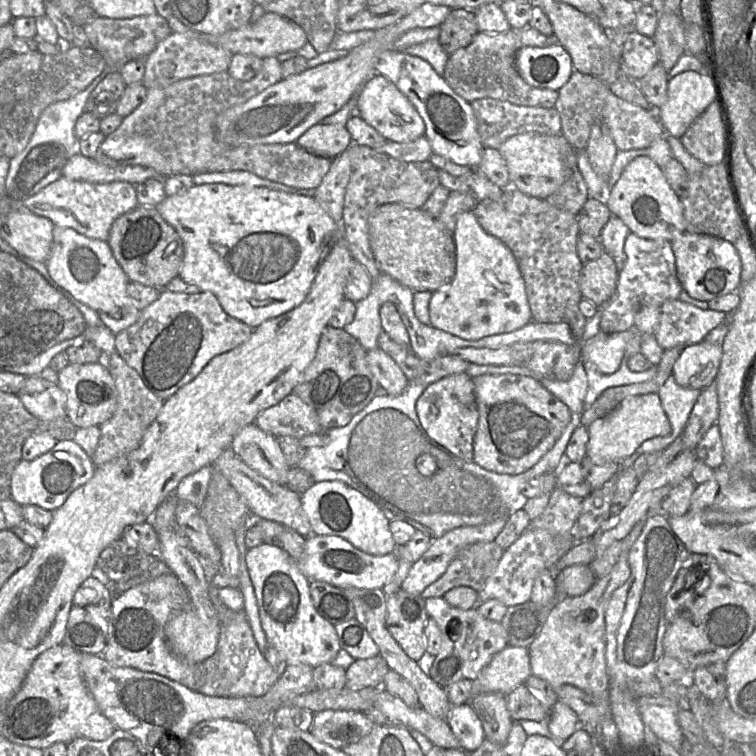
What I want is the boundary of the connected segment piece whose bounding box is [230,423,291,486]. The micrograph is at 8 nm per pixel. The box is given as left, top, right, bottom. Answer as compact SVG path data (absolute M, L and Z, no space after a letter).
M255 423L243 427L233 438L230 449L252 470L271 482L286 485L288 464L278 439L262 431Z

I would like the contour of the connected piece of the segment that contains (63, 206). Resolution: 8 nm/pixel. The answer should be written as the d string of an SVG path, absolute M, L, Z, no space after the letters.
M64 177L23 199L21 207L52 221L54 226L71 228L91 239L107 241L113 222L138 206L135 185L126 181L90 183Z

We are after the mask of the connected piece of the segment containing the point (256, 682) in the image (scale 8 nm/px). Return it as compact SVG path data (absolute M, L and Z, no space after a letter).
M223 607L219 610L218 618L221 622L221 629L216 651L202 663L204 673L206 673L209 678L212 678L212 688L216 691L216 695L209 696L240 698L265 695L278 681L280 676L272 669L258 647L246 614L243 610L232 611Z

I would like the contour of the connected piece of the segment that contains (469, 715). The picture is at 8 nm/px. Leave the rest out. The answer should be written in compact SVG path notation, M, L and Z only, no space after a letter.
M470 703L452 707L447 722L460 744L460 749L474 752L484 741L482 723Z

